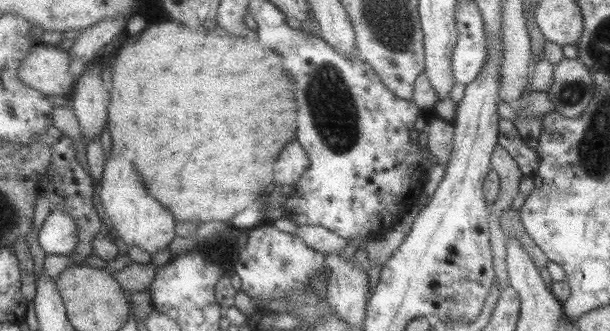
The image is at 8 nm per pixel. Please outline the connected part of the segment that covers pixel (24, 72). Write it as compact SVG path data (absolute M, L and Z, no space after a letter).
M35 44L32 47L32 51L24 55L22 61L18 63L18 69L16 69L16 78L22 82L28 88L32 90L38 90L44 95L61 95L68 97L74 88L74 82L77 76L77 69L72 67L70 62L70 56L68 52L60 48L56 48L47 44Z

